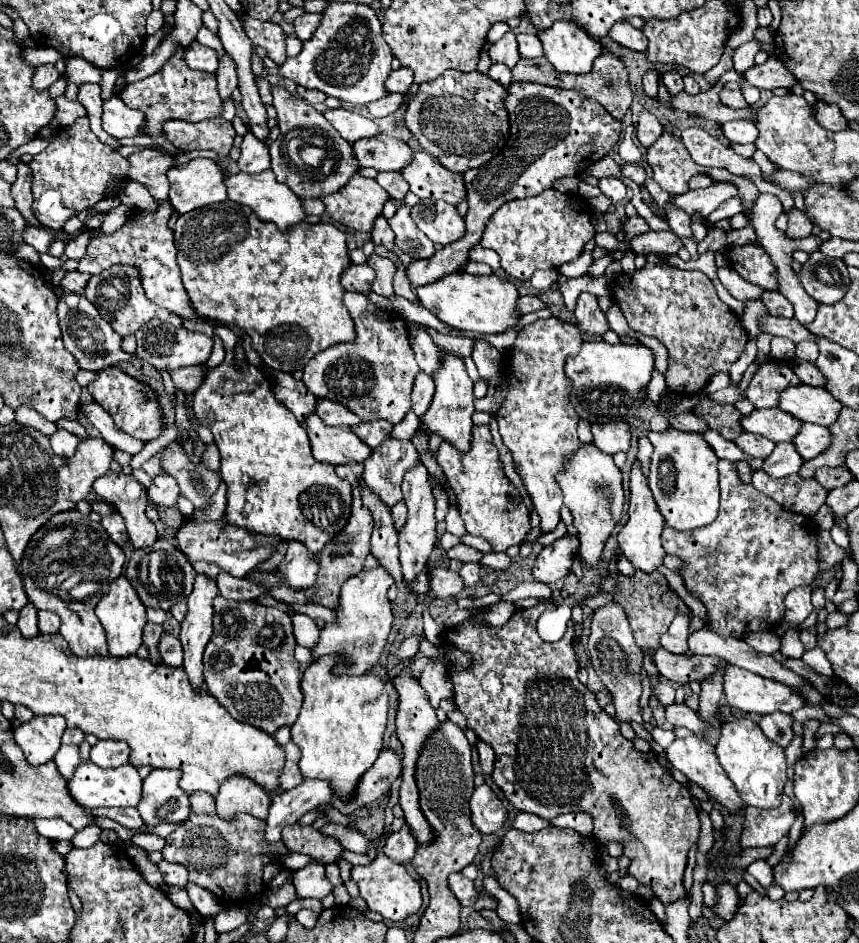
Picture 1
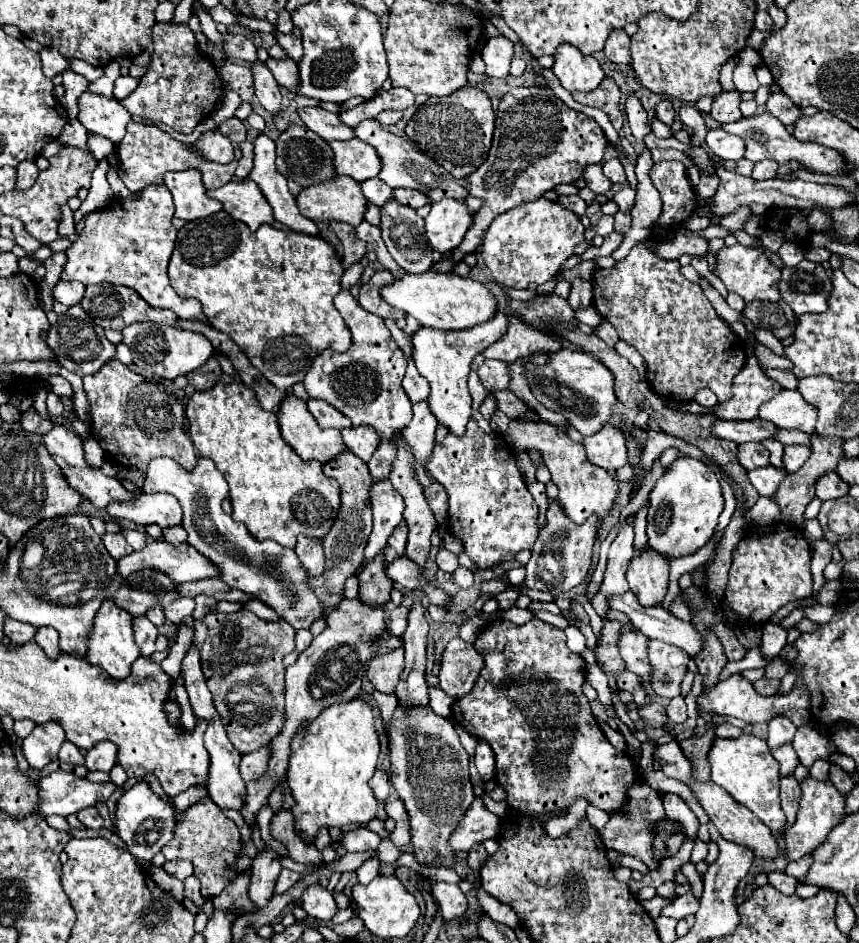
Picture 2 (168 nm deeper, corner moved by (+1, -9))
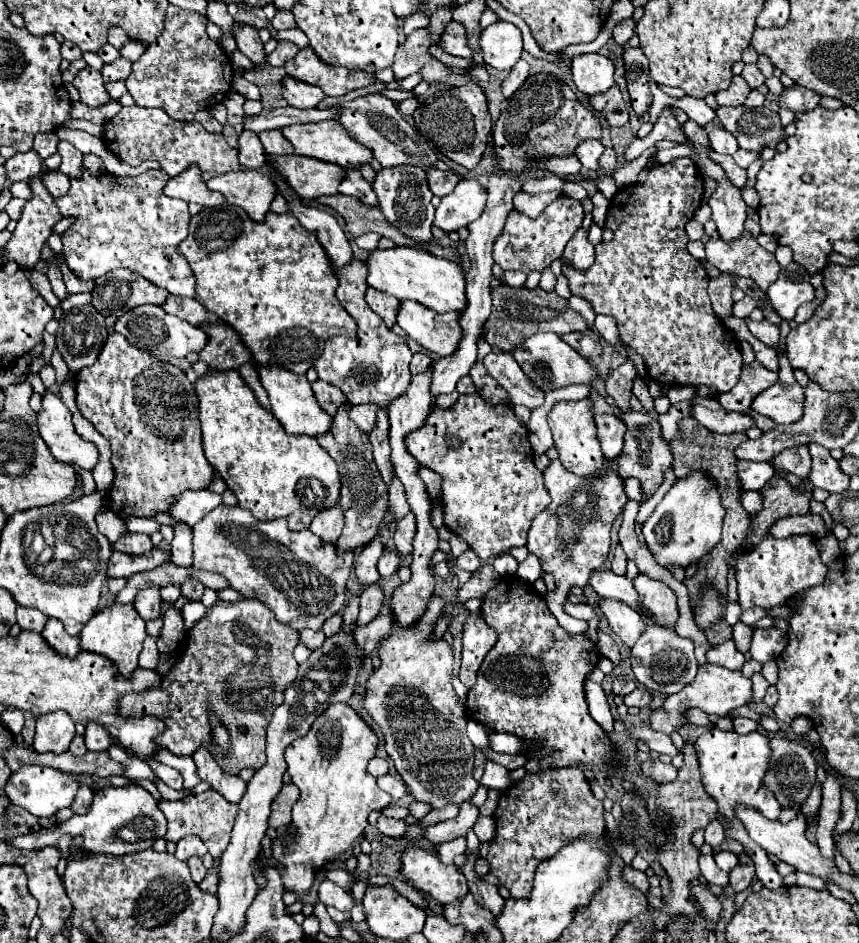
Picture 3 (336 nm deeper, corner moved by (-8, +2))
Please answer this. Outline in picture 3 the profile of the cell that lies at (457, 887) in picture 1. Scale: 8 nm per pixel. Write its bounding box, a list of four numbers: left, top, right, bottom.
[400,847,468,905]

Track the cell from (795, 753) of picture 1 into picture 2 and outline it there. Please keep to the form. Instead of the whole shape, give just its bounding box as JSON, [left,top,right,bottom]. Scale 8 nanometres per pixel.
[781,774,801,828]

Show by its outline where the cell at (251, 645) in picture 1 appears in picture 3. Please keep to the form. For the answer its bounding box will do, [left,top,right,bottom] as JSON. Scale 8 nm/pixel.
[120,599,298,775]

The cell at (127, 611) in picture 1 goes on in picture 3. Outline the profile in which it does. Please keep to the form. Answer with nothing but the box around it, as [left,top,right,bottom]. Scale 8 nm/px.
[80,603,146,679]

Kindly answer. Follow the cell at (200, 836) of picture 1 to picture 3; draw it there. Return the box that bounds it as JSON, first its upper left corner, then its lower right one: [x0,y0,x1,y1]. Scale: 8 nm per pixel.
[160,789,236,857]

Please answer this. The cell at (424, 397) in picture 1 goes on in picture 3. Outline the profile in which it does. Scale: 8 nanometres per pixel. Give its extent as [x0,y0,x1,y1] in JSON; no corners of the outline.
[410,353,430,375]

